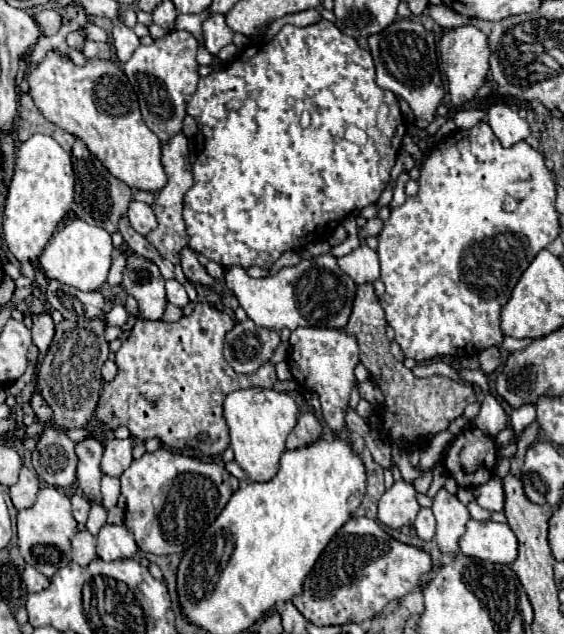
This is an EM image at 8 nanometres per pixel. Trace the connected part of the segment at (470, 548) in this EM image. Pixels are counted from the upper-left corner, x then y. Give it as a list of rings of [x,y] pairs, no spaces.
[[[471,519],[459,539],[459,549],[467,557],[509,565],[517,557],[517,539],[507,523]]]

